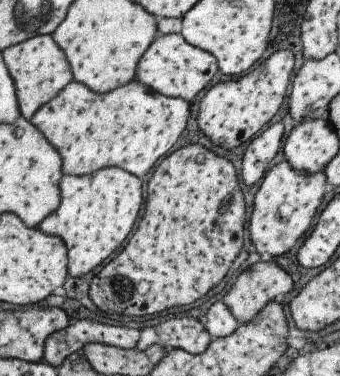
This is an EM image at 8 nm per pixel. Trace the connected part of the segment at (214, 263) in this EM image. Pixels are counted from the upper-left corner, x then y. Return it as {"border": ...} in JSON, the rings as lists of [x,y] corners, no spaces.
{"border":[[[187,145],[173,151],[157,165],[148,184],[148,202],[137,231],[121,253],[117,253],[92,279],[91,301],[105,313],[145,317],[165,309],[191,305],[223,281],[229,267],[241,253],[245,241],[245,197],[235,167],[201,145]]]}

